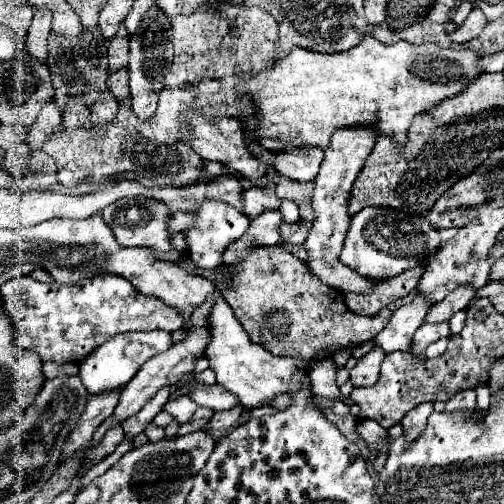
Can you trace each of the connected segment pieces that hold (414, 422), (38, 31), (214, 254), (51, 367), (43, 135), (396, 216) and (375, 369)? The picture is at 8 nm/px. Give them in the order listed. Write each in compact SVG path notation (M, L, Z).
M422 403L422 405L414 407L402 419L402 427L404 427L404 433L406 433L406 443L412 443L418 435L422 435L422 431L426 429L426 421L428 421L432 411L434 411L432 403Z
M38 9L34 11L34 19L30 23L28 29L28 37L26 37L26 49L30 51L30 55L38 61L46 61L46 41L48 35L52 31L52 11L50 9Z
M206 201L198 207L196 211L196 225L186 233L186 239L190 243L190 253L192 253L192 261L198 267L204 269L212 269L216 265L222 263L222 253L224 249L238 237L242 237L242 233L246 231L250 219L246 215L242 215L238 209L234 209L228 203L220 203L220 201Z
M44 363L44 375L46 379L54 379L58 375L78 375L78 365L56 365L56 363Z
M54 101L46 103L40 111L40 117L36 119L36 123L32 125L30 133L28 133L28 147L32 151L40 151L44 147L44 143L54 135L58 133L62 125L62 115L60 115L60 109Z
M366 207L352 217L352 227L348 231L340 259L360 275L384 281L410 267L418 267L418 263L426 263L438 251L438 247L440 233L424 217L388 207Z
M374 347L370 353L358 359L356 367L350 371L350 381L354 387L364 387L364 385L374 385L380 375L380 365L384 361L384 353L380 347Z

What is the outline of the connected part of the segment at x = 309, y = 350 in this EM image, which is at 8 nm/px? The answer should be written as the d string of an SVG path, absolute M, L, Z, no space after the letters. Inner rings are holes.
M256 247L248 257L234 265L230 277L216 279L216 285L226 285L222 295L234 309L236 319L250 335L252 343L260 343L272 355L280 357L302 357L306 361L334 355L340 349L354 349L364 341L370 341L386 327L392 311L386 307L376 317L354 315L340 291L326 287L316 275L310 275L306 261L296 259L292 253L274 247ZM290 339L298 345L290 345ZM356 339L356 345L346 345Z

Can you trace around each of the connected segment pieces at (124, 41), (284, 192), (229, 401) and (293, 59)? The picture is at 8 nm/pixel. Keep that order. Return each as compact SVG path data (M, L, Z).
M118 33L116 39L110 43L108 61L110 61L110 73L128 67L128 37L126 35Z
M280 177L278 179L278 187L276 187L276 195L280 199L284 199L284 197L292 199L300 207L302 221L310 223L314 219L314 211L312 211L312 183L298 183L298 181L290 181L286 177Z
M188 379L184 385L190 387L190 391L188 391L190 399L194 399L198 405L210 407L214 411L228 411L230 407L238 407L240 405L240 399L234 393L226 391L218 383L214 387L206 387L206 385L196 385L194 379Z
M372 37L362 39L360 45L352 47L344 53L312 53L306 49L292 49L288 57L276 61L270 69L260 71L252 79L248 79L242 87L254 95L258 133L262 133L262 147L270 151L290 151L302 147L328 147L334 131L344 127L374 127L378 135L392 137L398 145L406 143L406 133L414 115L422 111L430 111L442 103L442 99L450 99L450 95L458 95L466 89L472 79L480 77L484 71L478 67L478 59L482 53L472 49L444 49L434 43L412 45L406 41L398 41L396 45L384 45Z

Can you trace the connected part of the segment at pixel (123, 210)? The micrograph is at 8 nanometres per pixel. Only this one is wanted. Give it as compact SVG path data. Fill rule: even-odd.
M130 197L118 199L110 203L106 211L102 211L104 221L112 227L120 245L126 247L152 247L156 251L170 251L172 233L166 229L166 205L158 203L158 199L146 197ZM130 207L144 207L136 225L130 225L126 215Z

